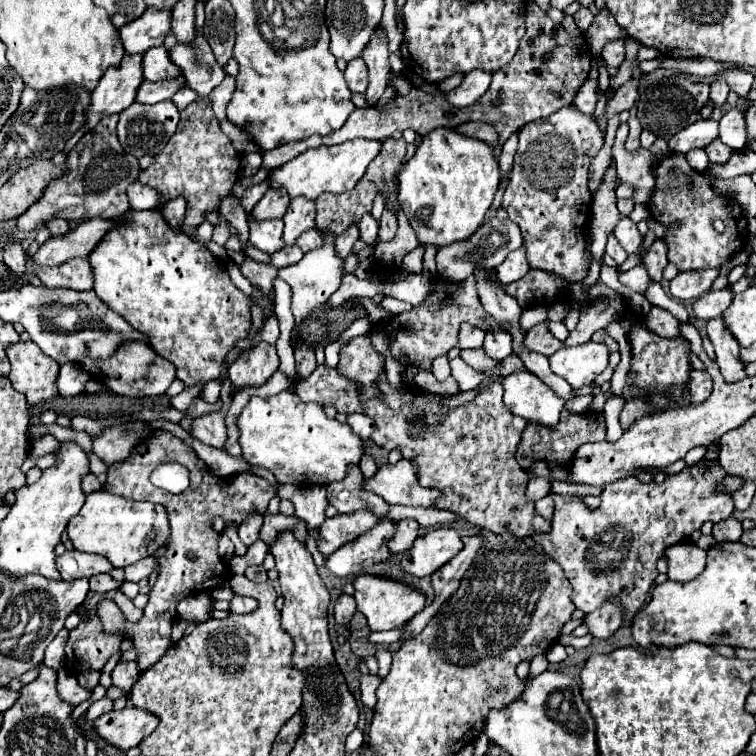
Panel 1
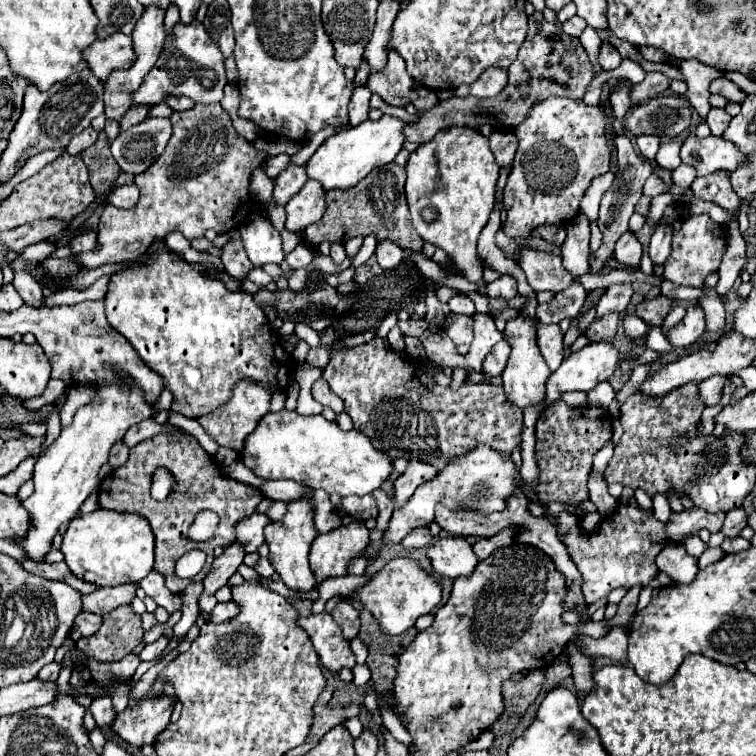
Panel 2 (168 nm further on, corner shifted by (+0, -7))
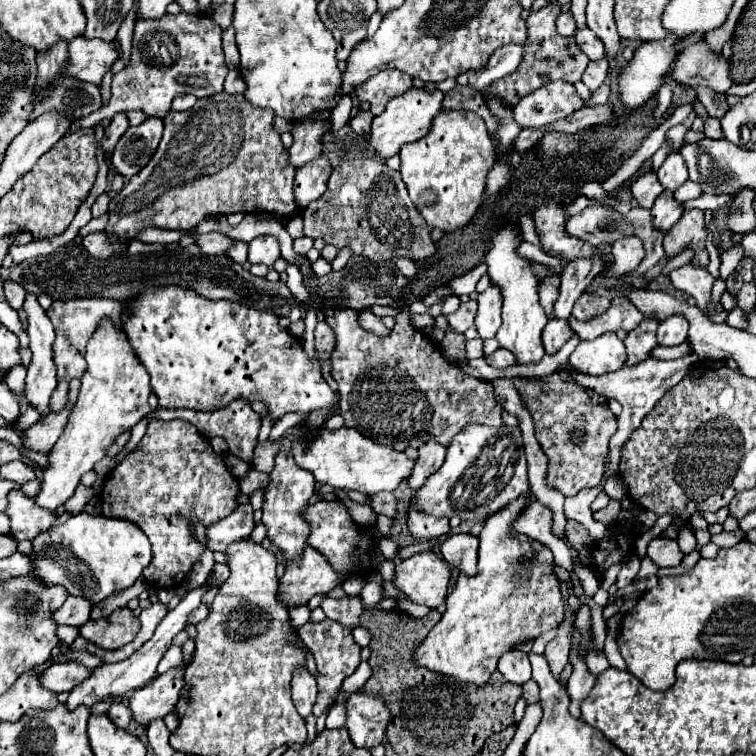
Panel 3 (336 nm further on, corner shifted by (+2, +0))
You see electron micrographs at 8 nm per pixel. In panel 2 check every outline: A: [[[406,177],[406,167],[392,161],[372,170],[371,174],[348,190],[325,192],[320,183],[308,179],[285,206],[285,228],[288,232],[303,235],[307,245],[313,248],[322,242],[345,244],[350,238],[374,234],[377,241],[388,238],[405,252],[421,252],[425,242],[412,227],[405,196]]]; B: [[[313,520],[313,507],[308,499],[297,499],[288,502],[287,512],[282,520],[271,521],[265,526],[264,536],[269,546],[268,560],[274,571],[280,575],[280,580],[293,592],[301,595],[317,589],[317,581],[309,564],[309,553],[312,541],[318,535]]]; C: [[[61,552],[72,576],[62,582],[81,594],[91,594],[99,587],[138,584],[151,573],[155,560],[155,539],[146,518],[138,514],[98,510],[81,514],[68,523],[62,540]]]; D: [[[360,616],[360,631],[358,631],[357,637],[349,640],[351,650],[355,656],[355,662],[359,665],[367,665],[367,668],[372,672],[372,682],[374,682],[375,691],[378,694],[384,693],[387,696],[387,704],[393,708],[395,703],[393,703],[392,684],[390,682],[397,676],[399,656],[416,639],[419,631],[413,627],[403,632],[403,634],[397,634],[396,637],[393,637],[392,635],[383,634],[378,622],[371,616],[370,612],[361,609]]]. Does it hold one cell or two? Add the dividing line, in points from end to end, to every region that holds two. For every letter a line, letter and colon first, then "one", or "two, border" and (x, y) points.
A: two, border (325, 192), (325, 210), (319, 220), (311, 223), (303, 231), (303, 234)
B: one
C: two, border (72, 574), (93, 582), (98, 587)
D: two, border (357, 637), (361, 639), (366, 648), (366, 664)

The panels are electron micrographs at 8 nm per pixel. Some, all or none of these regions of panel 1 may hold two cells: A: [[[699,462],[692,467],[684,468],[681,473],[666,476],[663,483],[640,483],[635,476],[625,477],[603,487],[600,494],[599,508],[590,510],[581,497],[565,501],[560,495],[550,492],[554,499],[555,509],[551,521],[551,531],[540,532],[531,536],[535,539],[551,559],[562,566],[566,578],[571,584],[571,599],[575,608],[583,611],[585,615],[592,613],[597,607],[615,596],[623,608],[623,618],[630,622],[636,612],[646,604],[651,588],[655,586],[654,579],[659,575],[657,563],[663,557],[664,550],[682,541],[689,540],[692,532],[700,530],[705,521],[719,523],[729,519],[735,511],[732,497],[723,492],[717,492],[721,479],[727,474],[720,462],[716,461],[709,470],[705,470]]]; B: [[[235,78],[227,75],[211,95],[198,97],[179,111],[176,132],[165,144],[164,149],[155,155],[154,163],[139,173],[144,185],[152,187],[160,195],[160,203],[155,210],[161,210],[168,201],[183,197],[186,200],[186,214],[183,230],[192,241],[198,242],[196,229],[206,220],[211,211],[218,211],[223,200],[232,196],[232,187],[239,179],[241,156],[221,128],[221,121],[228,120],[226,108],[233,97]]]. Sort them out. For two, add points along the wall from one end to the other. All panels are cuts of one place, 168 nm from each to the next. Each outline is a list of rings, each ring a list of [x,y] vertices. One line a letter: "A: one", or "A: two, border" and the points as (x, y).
A: one
B: two, border (209, 96), (212, 112), (220, 121)

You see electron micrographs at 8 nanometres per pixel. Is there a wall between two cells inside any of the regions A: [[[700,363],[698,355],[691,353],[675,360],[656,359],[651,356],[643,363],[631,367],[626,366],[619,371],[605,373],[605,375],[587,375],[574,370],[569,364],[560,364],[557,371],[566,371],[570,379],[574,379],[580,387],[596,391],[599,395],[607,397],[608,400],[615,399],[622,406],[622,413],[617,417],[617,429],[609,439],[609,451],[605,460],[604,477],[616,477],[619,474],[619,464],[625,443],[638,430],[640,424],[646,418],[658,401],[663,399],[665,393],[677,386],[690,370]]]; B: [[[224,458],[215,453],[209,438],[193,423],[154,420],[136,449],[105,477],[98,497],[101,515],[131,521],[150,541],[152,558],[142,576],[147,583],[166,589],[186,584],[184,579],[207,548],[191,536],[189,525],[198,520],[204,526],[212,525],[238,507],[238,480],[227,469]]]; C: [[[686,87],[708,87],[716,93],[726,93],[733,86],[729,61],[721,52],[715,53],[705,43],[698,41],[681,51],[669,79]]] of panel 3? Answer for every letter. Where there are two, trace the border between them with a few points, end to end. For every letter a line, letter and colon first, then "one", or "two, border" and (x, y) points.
A: one
B: one
C: one

